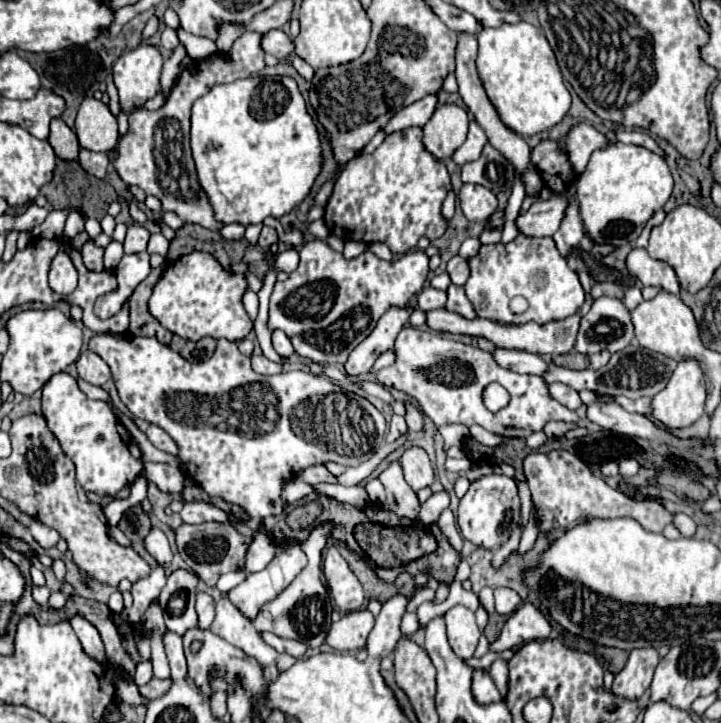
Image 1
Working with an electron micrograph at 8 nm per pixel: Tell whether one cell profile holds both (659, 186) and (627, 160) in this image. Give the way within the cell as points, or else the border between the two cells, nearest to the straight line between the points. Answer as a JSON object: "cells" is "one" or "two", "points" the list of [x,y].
{"cells":"one","points":[[659,182],[633,181]]}

